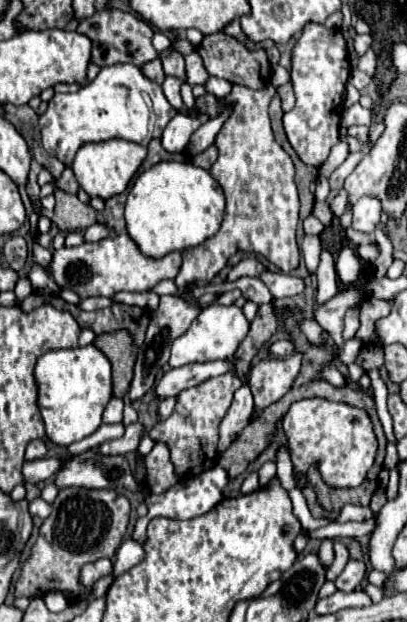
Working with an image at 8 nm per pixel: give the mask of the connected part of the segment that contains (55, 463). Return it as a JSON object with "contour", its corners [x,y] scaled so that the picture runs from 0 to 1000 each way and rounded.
{"contour":[[[106,735],[106,738],[86,738],[86,741],[66,741],[57,748],[57,770],[61,777],[106,777],[115,773],[125,764],[135,764],[150,751],[155,751],[155,738],[135,738],[135,735]]]}

